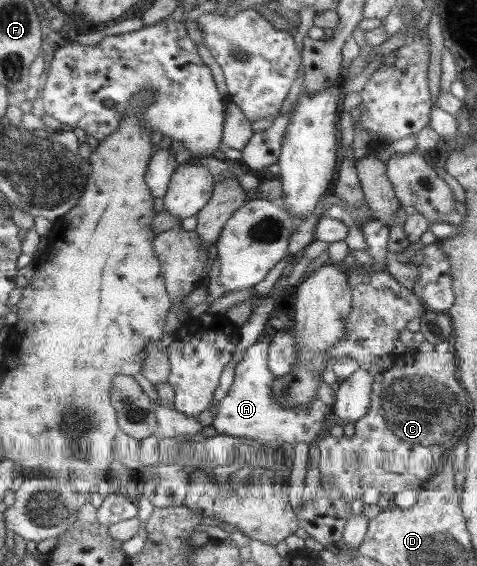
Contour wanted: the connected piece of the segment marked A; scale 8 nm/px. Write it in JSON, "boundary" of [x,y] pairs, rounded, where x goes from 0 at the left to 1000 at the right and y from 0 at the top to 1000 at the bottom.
{"boundary":[[[545,590],[539,601],[516,613],[499,643],[488,648],[488,671],[476,698],[459,708],[455,733],[442,753],[457,767],[482,769],[488,774],[509,772],[539,779],[543,784],[574,781],[648,783],[667,769],[675,744],[681,744],[683,714],[665,703],[639,717],[602,721],[583,712],[583,701],[572,689],[579,664],[562,650],[564,604],[560,590]]]}

